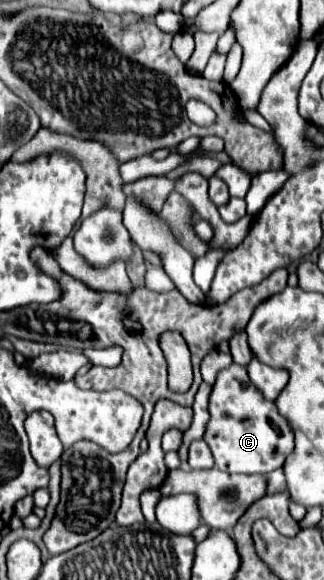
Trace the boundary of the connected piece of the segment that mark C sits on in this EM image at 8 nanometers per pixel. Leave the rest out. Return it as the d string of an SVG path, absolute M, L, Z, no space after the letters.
M235 362L217 374L209 396L209 422L203 440L209 444L215 466L221 472L269 474L281 468L285 458L293 454L293 430L289 428L289 420L277 412L273 400L265 400L265 396L253 388L247 368Z

